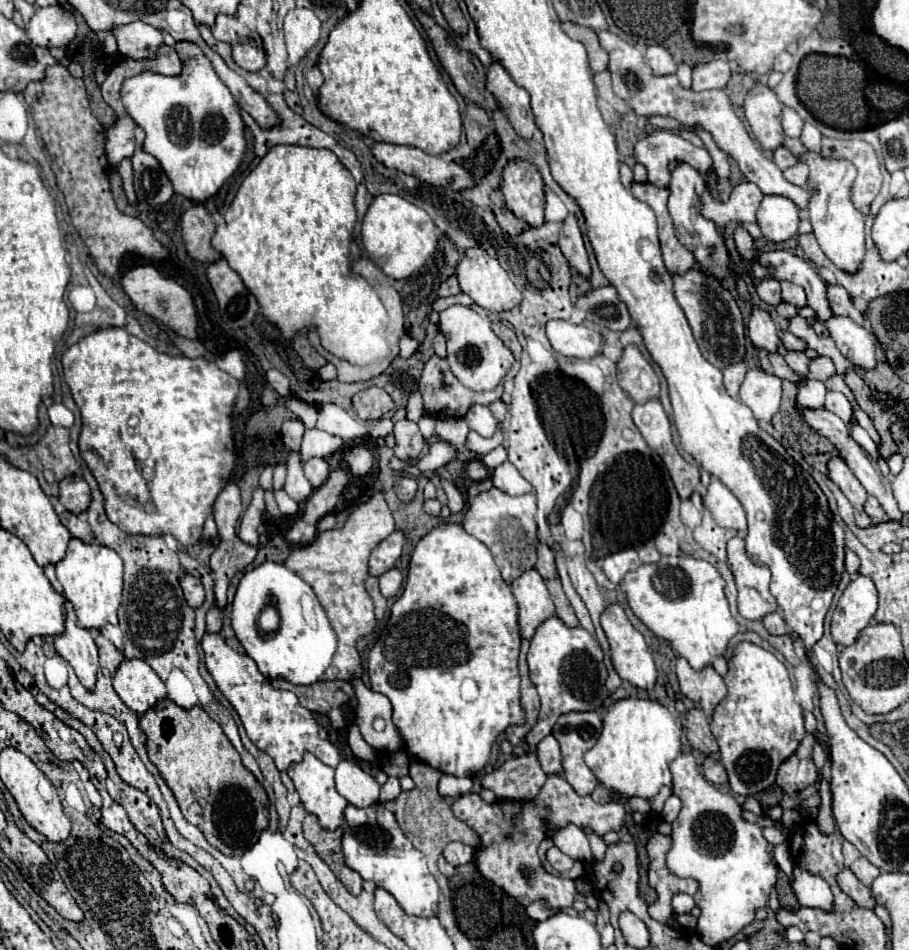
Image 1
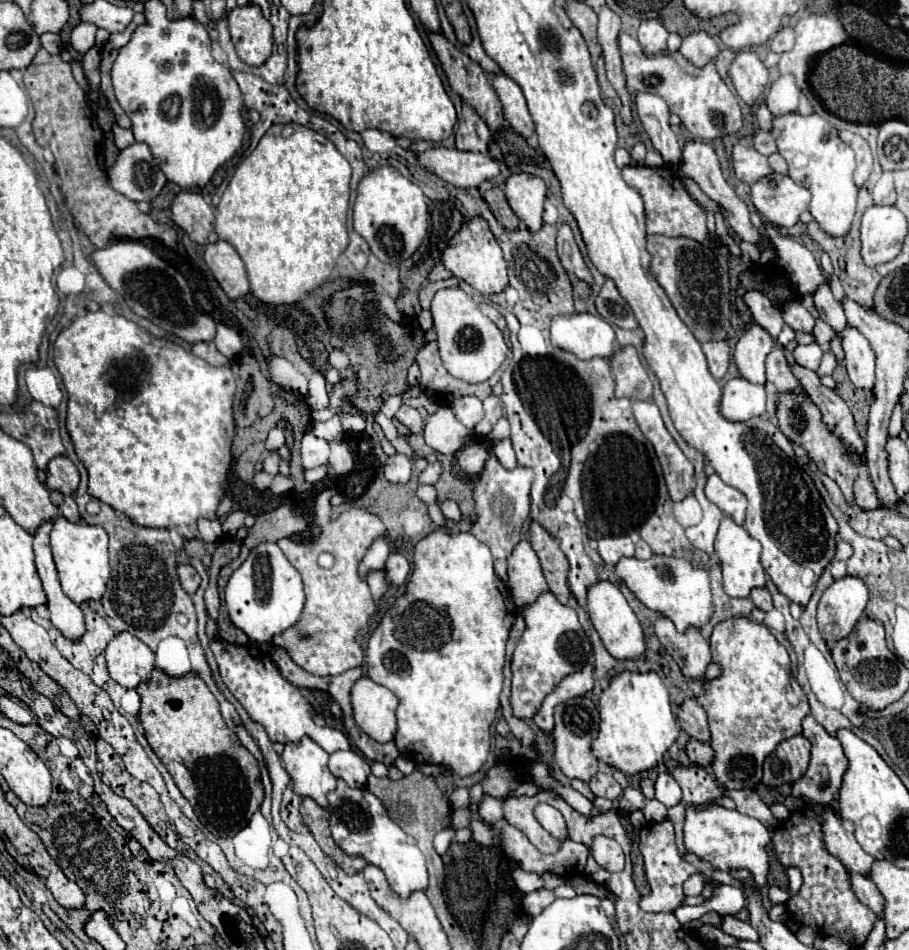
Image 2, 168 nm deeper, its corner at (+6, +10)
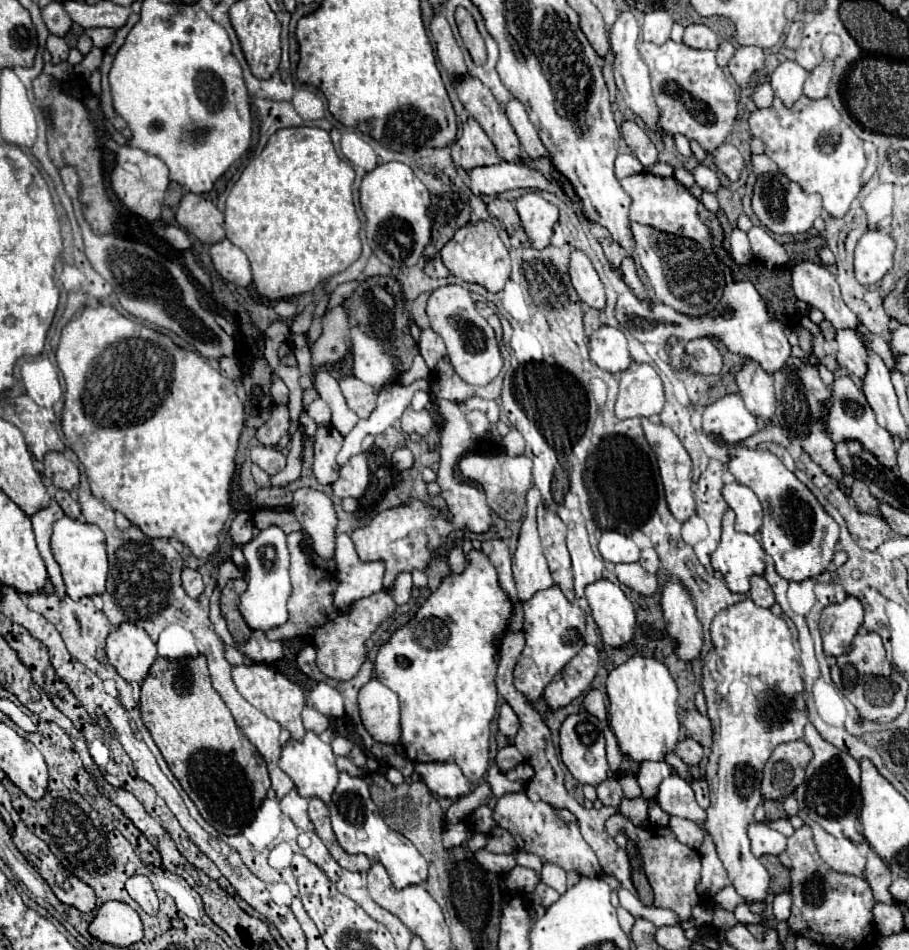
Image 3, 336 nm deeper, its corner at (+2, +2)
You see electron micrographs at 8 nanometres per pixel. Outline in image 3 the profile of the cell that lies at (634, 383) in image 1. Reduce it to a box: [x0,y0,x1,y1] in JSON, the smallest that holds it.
[615,363,663,417]

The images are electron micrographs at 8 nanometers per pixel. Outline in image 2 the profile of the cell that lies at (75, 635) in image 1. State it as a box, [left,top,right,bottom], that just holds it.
[33,521,85,639]

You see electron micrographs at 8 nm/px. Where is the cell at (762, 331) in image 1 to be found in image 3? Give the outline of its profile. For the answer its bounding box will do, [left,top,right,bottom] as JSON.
[735,361,775,419]

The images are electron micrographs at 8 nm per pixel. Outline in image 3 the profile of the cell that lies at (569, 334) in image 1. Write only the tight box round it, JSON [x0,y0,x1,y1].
[589,325,633,373]

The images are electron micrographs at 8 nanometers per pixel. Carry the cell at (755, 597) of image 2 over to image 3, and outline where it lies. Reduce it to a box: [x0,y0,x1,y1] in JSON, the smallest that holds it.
[749,577,775,609]

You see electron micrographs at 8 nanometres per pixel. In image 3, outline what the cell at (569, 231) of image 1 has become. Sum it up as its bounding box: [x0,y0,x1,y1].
[569,249,605,309]

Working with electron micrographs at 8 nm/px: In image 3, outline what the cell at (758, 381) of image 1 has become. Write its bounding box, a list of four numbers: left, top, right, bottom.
[703,395,757,443]

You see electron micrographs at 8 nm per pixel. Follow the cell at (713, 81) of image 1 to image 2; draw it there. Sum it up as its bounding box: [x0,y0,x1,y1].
[679,31,719,67]

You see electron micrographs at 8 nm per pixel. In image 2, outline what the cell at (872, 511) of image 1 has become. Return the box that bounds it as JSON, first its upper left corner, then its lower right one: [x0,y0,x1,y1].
[855,469,879,509]

